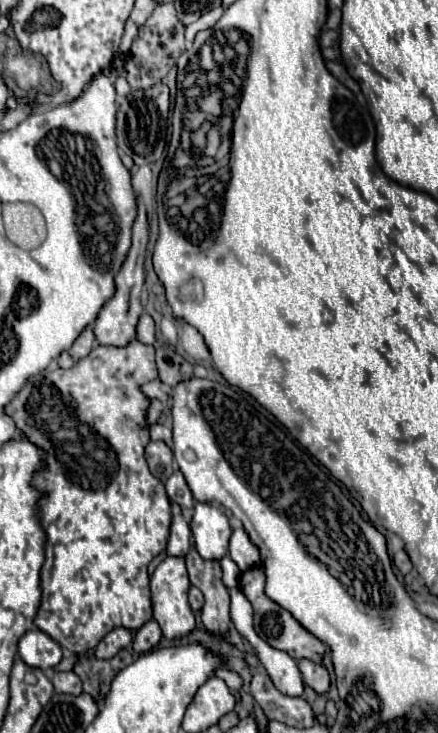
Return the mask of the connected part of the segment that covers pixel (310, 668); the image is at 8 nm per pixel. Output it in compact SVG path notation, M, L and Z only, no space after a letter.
M299 659L299 671L303 675L303 681L313 687L317 693L325 693L329 689L329 673L321 663L313 663L307 659Z

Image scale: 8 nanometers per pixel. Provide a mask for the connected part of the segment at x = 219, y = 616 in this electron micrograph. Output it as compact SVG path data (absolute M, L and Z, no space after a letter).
M191 547L185 555L187 571L191 583L205 595L205 605L201 609L201 621L209 631L225 633L229 619L229 593L221 581L219 561L203 561L197 549Z

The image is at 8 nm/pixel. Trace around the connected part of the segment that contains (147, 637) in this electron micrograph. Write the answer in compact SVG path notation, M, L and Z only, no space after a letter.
M149 619L147 623L143 623L139 629L137 629L137 635L133 639L133 649L137 653L147 653L151 651L161 639L161 629L157 625L155 619Z

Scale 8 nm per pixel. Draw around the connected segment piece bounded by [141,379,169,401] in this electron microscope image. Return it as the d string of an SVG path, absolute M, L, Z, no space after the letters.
M159 379L145 383L145 385L141 387L141 391L143 391L143 393L149 397L149 399L159 399L159 401L169 399L169 395L167 395L167 393L161 389L161 381L159 381Z

